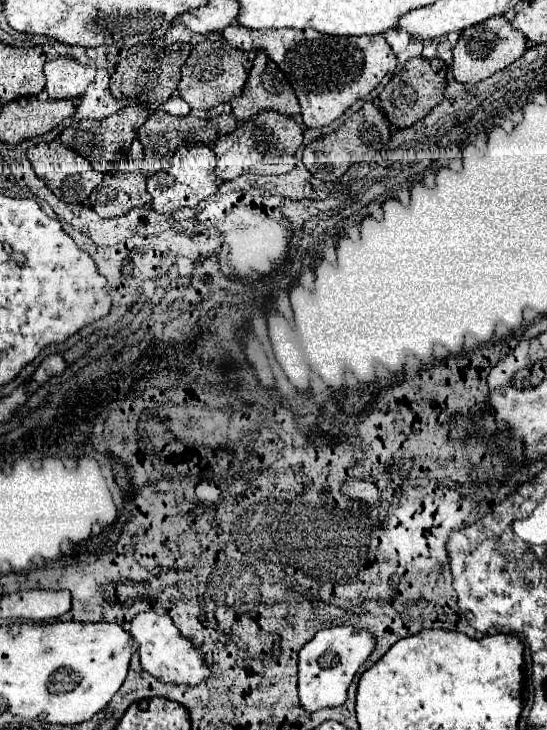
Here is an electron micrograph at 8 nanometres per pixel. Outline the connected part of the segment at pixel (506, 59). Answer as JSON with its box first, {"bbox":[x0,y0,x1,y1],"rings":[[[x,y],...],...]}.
{"bbox":[453,17,527,83],"rings":[[[491,17],[461,33],[457,47],[453,49],[453,77],[459,83],[479,83],[517,61],[525,51],[527,37],[519,29],[515,29],[505,17]]]}

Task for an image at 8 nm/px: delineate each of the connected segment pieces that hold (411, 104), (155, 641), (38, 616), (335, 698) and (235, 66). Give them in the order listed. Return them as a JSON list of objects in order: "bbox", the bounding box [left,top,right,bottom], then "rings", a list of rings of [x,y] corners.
[{"bbox":[379,57,447,129],"rings":[[[413,57],[405,63],[403,71],[399,75],[393,75],[393,79],[387,83],[387,87],[379,93],[379,107],[387,115],[393,127],[407,129],[419,119],[423,119],[433,107],[437,107],[443,101],[443,91],[447,85],[447,65],[441,59],[423,59]]]},{"bbox":[131,611,211,687],"rings":[[[153,611],[139,613],[131,621],[131,635],[139,643],[141,667],[159,681],[177,683],[177,685],[183,683],[187,687],[193,687],[211,675],[207,669],[203,653],[193,645],[191,639],[181,635],[181,631],[173,625],[169,615],[157,615]]]},{"bbox":[1,591,71,621],"rings":[[[17,591],[1,597],[5,599],[5,617],[25,617],[31,621],[45,621],[53,617],[61,617],[71,609],[69,591]]]},{"bbox":[299,625,375,711],"rings":[[[351,625],[329,627],[317,631],[317,635],[299,651],[299,697],[307,711],[325,707],[339,707],[347,699],[347,687],[353,681],[357,669],[367,661],[375,649],[375,637],[367,629],[355,629]]]},{"bbox":[177,37,255,109],"rings":[[[217,37],[207,39],[191,51],[191,57],[181,67],[181,81],[177,89],[193,109],[213,109],[241,95],[253,59],[255,51],[239,51],[231,45],[225,45],[225,41],[219,41]]]}]

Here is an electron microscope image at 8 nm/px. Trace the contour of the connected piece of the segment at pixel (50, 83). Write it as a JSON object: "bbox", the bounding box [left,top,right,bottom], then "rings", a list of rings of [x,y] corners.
{"bbox":[45,57,95,99],"rings":[[[59,57],[45,65],[45,77],[49,99],[79,99],[95,79],[95,69],[79,65],[73,57]]]}

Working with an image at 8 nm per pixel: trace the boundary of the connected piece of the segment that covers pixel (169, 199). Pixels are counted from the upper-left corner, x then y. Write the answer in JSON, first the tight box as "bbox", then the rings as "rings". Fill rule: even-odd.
{"bbox":[147,145,219,213],"rings":[[[207,145],[179,147],[173,155],[173,163],[169,169],[159,171],[147,181],[147,191],[153,197],[153,209],[157,213],[169,213],[183,207],[193,207],[199,197],[209,197],[219,189],[219,179],[215,177],[215,155]]]}

